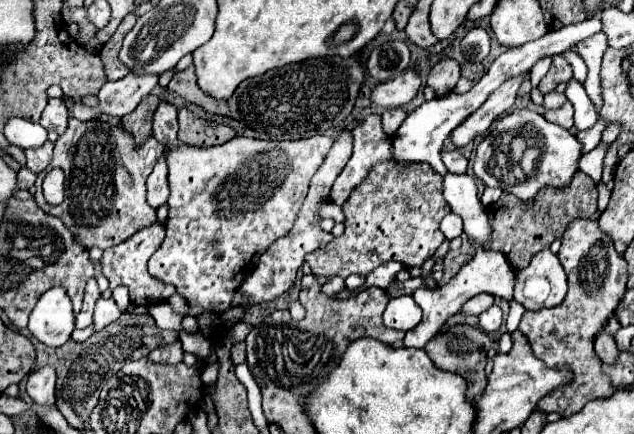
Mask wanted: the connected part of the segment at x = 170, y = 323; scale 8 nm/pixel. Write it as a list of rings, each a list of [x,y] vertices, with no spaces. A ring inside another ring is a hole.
[[[167,302],[149,306],[148,312],[154,318],[156,325],[160,329],[174,331],[183,329],[183,316],[175,313]]]

